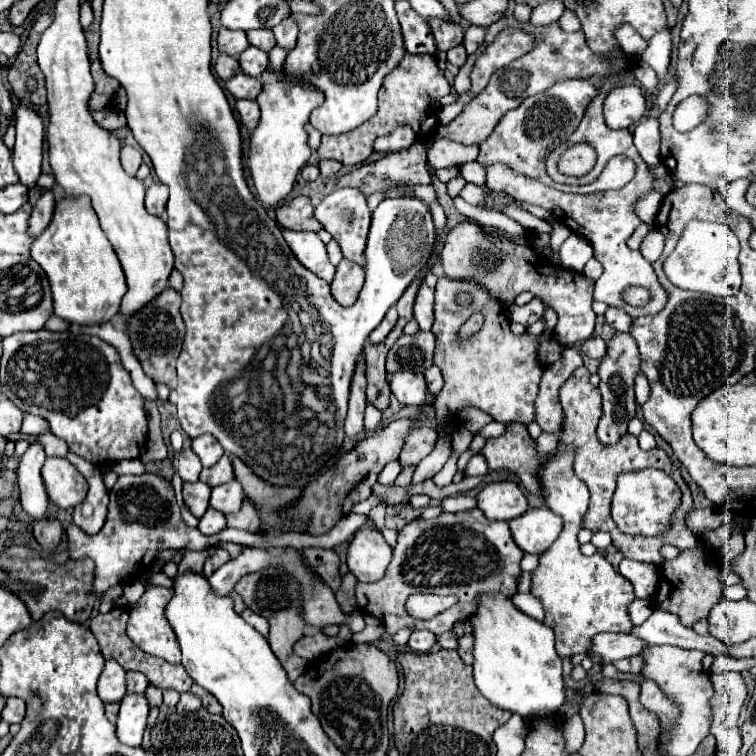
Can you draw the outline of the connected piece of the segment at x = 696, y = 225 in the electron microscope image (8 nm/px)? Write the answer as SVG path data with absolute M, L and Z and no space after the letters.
M693 220L685 226L675 250L663 262L663 270L667 274L667 280L683 290L707 292L721 298L729 298L739 292L737 254L737 236L731 228L717 222Z

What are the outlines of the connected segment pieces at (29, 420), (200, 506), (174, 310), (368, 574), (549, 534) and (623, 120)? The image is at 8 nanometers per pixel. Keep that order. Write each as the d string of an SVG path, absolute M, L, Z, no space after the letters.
M25 414L23 426L21 426L21 434L35 434L35 436L39 436L39 434L45 434L45 432L49 432L49 424L43 418L33 416L33 414Z
M183 482L183 502L195 518L201 518L209 508L209 496L211 488L205 486L205 482L193 482L193 484Z
M167 288L161 298L157 298L155 302L151 302L149 306L145 306L145 310L141 310L139 314L129 318L129 338L133 344L133 352L139 358L143 372L153 378L153 382L163 382L167 384L171 390L177 386L177 372L175 372L175 360L181 352L181 344L183 344L183 336L185 336L185 324L181 320L179 314L179 304L181 304L181 296L179 292Z
M363 526L357 530L347 548L347 568L359 582L377 582L383 578L391 560L391 546L377 528Z
M529 508L525 514L509 520L509 528L523 552L543 554L557 540L563 522L549 508Z
M625 84L613 88L603 102L603 116L609 128L629 128L647 114L647 104L639 86Z

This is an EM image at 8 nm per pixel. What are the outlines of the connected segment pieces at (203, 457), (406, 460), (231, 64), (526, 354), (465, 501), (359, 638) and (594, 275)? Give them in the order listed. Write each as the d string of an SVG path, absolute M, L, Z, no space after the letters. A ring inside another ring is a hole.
M203 434L203 436L193 438L191 450L199 456L199 460L201 460L203 466L213 466L223 456L221 444L211 434Z
M427 426L411 428L411 432L405 438L403 450L399 454L401 468L419 464L437 446L437 440L439 440L439 436L437 436L437 432L433 428L427 428Z
M219 54L217 62L215 62L215 72L221 80L229 80L231 76L235 76L239 72L239 62L237 58L229 56L229 54Z
M441 276L435 288L435 324L431 332L437 338L435 364L441 368L443 378L447 380L443 390L435 398L437 420L447 420L447 412L451 414L451 418L455 418L455 414L467 404L481 408L495 422L521 422L527 426L535 420L533 402L537 398L537 386L543 374L543 366L537 360L537 336L528 331L515 336L509 330L507 310L499 302L493 302L493 298L489 298L489 290L485 290L485 286ZM457 290L473 292L473 308L459 308L455 304ZM475 312L481 312L485 316L485 326L469 342L457 346L457 328Z
M451 496L451 498L445 498L441 502L443 510L445 512L451 512L451 514L457 514L457 512L465 512L465 510L471 510L477 506L475 498L471 496Z
M365 614L365 622L367 622L365 630L359 632L359 634L353 634L353 638L351 638L353 644L357 644L357 642L375 642L375 640L381 638L383 624L375 616L371 616L371 614Z
M592 257L584 266L582 274L585 275L588 279L596 281L601 274L603 273L602 264Z

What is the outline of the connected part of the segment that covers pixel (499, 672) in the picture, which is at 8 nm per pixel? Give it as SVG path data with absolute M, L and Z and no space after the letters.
M481 594L477 598L477 610L471 614L471 626L473 626L473 668L475 668L475 686L479 692L489 698L491 704L511 710L513 714L519 714L523 718L531 716L549 716L555 714L563 702L565 702L565 684L561 674L561 658L555 652L555 634L545 626L543 622L527 616L521 612L511 598L505 598L505 594Z

